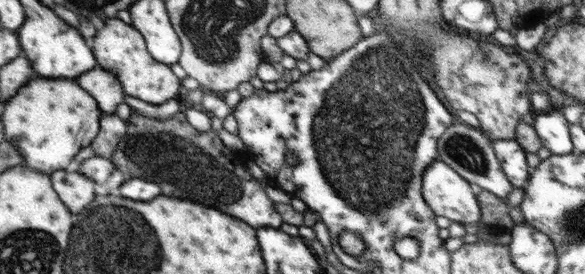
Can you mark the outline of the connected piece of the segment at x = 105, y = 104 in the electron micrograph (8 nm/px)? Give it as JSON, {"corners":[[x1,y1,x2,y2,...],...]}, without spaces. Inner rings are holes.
{"corners":[[90,70,78,82,98,100,104,114,114,115,118,106,124,102,125,93,120,80,106,70]]}

